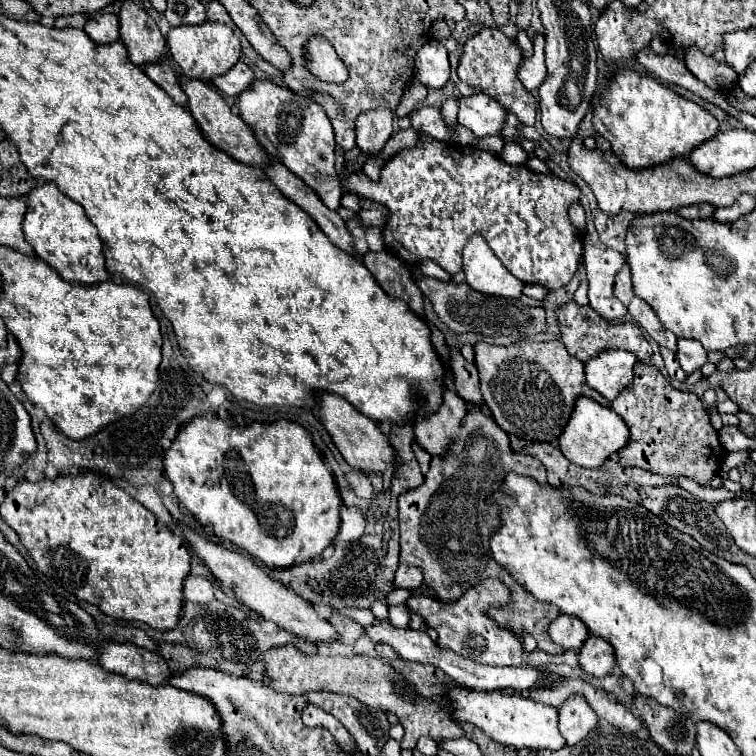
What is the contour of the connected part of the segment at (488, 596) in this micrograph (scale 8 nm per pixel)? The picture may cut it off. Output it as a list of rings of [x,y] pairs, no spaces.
[[[485,579],[481,585],[475,585],[473,589],[469,589],[455,603],[435,601],[429,595],[413,595],[407,601],[407,605],[423,617],[427,627],[433,627],[439,633],[441,649],[455,651],[457,655],[469,657],[469,659],[473,659],[477,663],[485,663],[485,665],[517,667],[517,665],[523,665],[523,655],[525,655],[519,637],[511,629],[505,629],[499,623],[495,623],[491,617],[487,617],[487,611],[491,607],[507,607],[511,603],[513,603],[511,591],[497,579],[491,579],[491,581]]]

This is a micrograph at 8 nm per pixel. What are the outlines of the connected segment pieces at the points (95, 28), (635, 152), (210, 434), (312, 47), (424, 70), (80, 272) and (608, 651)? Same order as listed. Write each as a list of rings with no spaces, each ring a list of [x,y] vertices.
[[[109,13],[95,15],[85,25],[85,33],[95,43],[113,43],[119,39],[119,19],[117,15],[109,15]]]
[[[625,69],[617,71],[601,91],[593,127],[611,143],[611,151],[629,169],[651,169],[673,157],[689,157],[697,145],[713,139],[719,131],[717,119],[697,103],[677,95],[647,75]]]
[[[195,417],[177,433],[165,451],[163,467],[177,499],[203,527],[211,527],[219,539],[231,541],[269,569],[285,569],[319,557],[339,531],[341,499],[337,485],[317,453],[311,435],[299,423],[281,419],[275,423],[237,427],[221,419]]]
[[[311,37],[307,43],[307,53],[309,53],[309,71],[315,73],[315,77],[331,83],[345,81],[347,69],[339,61],[335,49],[329,47],[323,37]]]
[[[427,41],[415,57],[415,77],[425,85],[439,89],[449,81],[447,51],[439,41]]]
[[[45,183],[29,191],[27,213],[23,221],[23,233],[27,243],[35,249],[51,269],[55,269],[69,283],[97,283],[107,279],[103,243],[97,227],[87,219],[79,203],[69,199],[53,183]]]
[[[587,637],[587,641],[579,649],[579,665],[593,677],[605,677],[615,667],[613,647],[601,637]]]

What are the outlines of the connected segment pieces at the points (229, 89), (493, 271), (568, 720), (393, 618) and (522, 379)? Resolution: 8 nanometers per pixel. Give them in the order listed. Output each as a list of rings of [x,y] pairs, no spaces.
[[[239,61],[225,75],[217,77],[213,81],[213,85],[221,93],[225,93],[229,97],[237,97],[241,91],[245,91],[251,85],[251,81],[253,81],[253,69],[245,61]]]
[[[473,237],[463,249],[463,273],[467,285],[479,293],[515,299],[523,293],[523,283],[501,265],[481,237]]]
[[[581,695],[569,697],[559,711],[559,731],[569,747],[581,741],[583,737],[587,737],[587,733],[595,725],[597,725],[597,717]]]
[[[395,605],[395,607],[389,607],[389,621],[391,621],[395,627],[407,627],[407,623],[409,623],[407,605]]]
[[[549,341],[549,343],[513,343],[505,347],[489,345],[489,343],[477,343],[475,345],[475,365],[479,369],[479,379],[481,379],[481,393],[483,401],[489,407],[495,423],[507,433],[507,435],[517,435],[525,441],[547,441],[555,443],[559,435],[563,433],[565,425],[571,419],[573,405],[579,397],[591,397],[599,405],[611,405],[605,401],[601,393],[591,389],[585,381],[585,369],[583,363],[571,357],[561,341]]]

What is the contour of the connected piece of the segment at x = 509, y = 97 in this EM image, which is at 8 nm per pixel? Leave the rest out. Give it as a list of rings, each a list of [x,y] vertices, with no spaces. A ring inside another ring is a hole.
[[[481,29],[479,33],[467,39],[463,55],[459,59],[457,75],[469,87],[487,93],[489,97],[495,97],[501,105],[505,105],[507,111],[515,113],[523,125],[533,125],[537,113],[537,97],[531,91],[527,91],[517,77],[521,61],[521,49],[509,49],[509,41],[493,41],[493,29]]]

